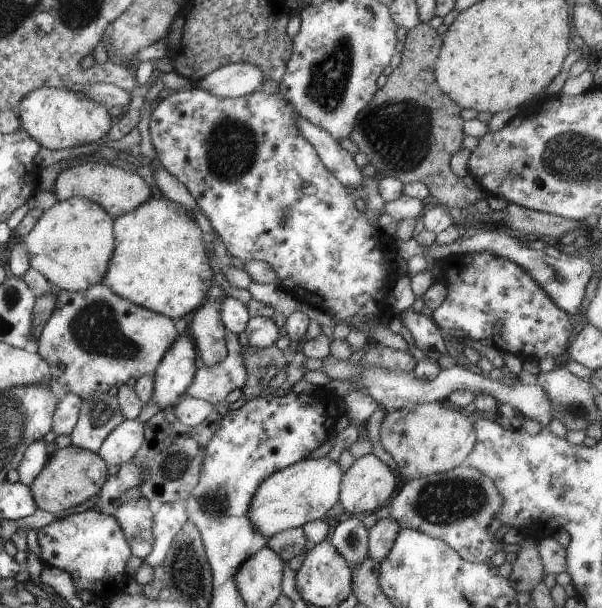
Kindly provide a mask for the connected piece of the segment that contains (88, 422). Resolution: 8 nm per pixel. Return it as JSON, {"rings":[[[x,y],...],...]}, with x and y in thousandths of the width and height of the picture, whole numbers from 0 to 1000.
{"rings":[[[156,646],[136,658],[128,696],[116,712],[120,730],[163,745],[174,720],[204,692],[196,651]]]}

